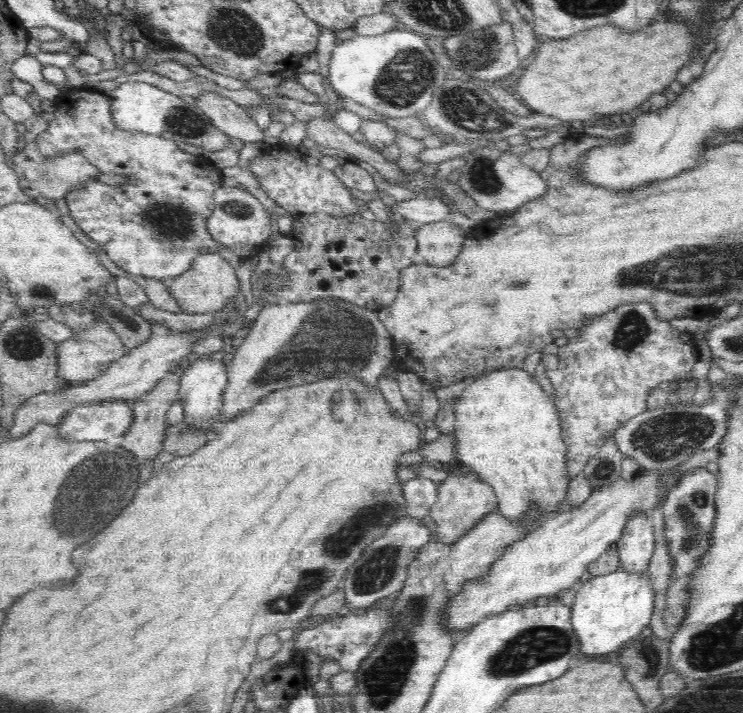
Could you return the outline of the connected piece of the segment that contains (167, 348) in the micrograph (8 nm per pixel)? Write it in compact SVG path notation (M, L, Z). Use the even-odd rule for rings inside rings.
M211 327L206 331L194 332L170 332L167 336L152 336L152 340L139 344L136 348L127 350L120 358L110 362L108 370L104 370L100 376L84 381L83 383L70 384L61 391L38 393L37 395L27 398L21 403L20 408L16 409L13 416L13 423L7 430L5 441L17 440L27 436L29 432L38 423L48 423L58 425L62 416L76 408L76 406L84 406L92 402L99 401L134 401L149 390L165 376L165 374L187 358L194 358L192 345L200 340L204 340L206 336L220 337L220 333Z

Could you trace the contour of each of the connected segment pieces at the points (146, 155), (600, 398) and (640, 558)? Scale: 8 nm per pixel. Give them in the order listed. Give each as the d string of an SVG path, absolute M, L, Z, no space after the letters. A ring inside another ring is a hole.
M85 87L72 88L66 90L66 92L62 91L54 103L57 107L54 112L54 118L49 122L47 129L40 133L35 139L35 143L38 145L38 149L40 149L42 155L44 155L44 157L53 157L54 155L61 155L62 153L80 153L85 159L88 159L90 163L96 165L102 173L125 176L127 180L129 180L127 183L122 183L119 187L100 183L97 180L90 180L90 182L84 184L84 188L72 190L72 192L68 192L68 194L64 196L69 208L69 215L72 216L76 224L80 226L80 229L84 231L84 234L89 236L96 245L100 246L100 249L104 250L104 253L110 257L112 262L116 263L118 267L131 275L142 275L148 278L170 281L173 277L180 276L180 274L186 272L198 254L218 253L218 242L216 242L209 233L206 220L212 216L212 210L214 210L215 206L213 196L214 193L222 187L222 174L220 169L216 167L210 159L202 155L184 152L174 141L164 139L162 136L148 134L142 131L136 131L133 134L130 131L116 127L116 123L114 123L114 119L112 119L111 98L102 92L88 90Z
M647 303L624 304L592 321L583 322L580 329L581 334L558 350L556 371L546 372L554 387L554 404L561 420L562 438L568 446L568 481L583 472L591 456L604 446L608 433L616 432L633 416L646 410L646 397L650 389L665 381L674 381L677 377L686 378L699 360L695 336L680 332L668 321L658 319L652 305Z
M651 513L632 514L624 526L620 540L614 545L619 552L619 568L632 574L646 572L654 552Z

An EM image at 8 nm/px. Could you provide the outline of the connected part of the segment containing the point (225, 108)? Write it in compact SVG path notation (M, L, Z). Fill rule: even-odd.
M206 91L200 93L195 100L213 125L228 136L238 138L244 144L267 142L263 130L256 125L256 121L230 98Z

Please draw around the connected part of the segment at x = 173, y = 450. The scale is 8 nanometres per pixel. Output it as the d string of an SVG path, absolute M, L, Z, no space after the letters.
M182 420L178 424L167 425L165 428L163 451L175 457L188 456L206 445L210 439L208 432L194 429Z

